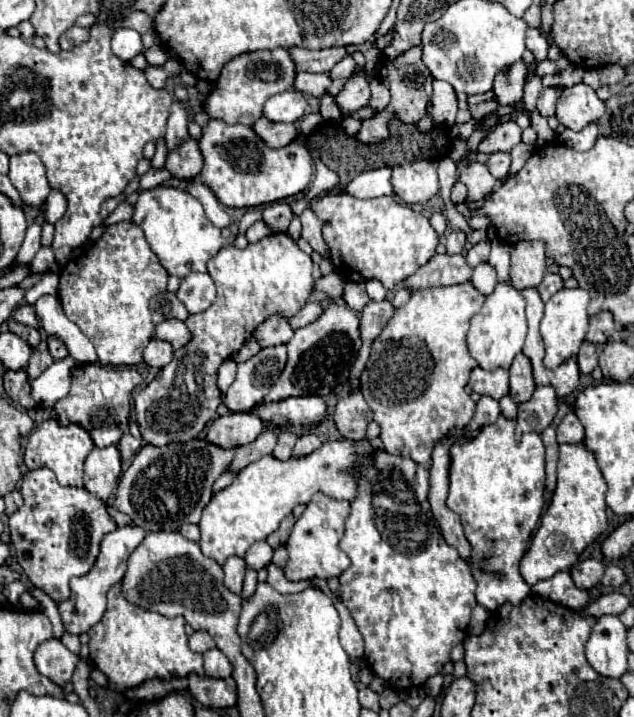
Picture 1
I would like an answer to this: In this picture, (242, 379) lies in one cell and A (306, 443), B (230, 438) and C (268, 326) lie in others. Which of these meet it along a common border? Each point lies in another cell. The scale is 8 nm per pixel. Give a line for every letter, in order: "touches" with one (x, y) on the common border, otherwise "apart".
A: apart
B: touches (238, 412)
C: touches (273, 346)

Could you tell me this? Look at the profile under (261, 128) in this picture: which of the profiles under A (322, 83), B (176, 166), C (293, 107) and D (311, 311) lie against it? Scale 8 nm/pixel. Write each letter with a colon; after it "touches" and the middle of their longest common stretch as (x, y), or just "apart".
A: apart
B: apart
C: touches (279, 121)
D: apart

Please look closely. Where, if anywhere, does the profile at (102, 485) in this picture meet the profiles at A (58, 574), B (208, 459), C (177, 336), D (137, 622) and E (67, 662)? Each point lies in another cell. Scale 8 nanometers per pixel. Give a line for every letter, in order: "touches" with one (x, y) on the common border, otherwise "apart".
A: touches (94, 494)
B: touches (118, 483)
C: apart
D: apart
E: apart

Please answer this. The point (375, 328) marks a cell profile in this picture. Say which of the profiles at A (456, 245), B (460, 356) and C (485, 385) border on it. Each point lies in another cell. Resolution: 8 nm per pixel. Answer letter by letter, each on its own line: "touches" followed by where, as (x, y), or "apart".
A: apart
B: touches (370, 349)
C: apart

